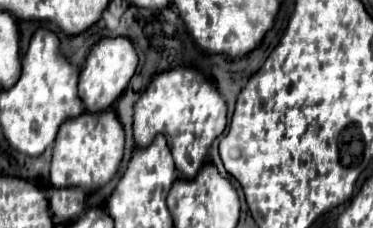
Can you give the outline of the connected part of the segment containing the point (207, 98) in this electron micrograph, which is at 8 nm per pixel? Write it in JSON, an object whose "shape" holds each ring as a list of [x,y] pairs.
{"shape":[[[176,67],[156,75],[134,105],[134,139],[136,145],[150,145],[162,133],[168,139],[180,177],[194,177],[204,165],[212,141],[226,127],[226,103],[218,89],[196,69]]]}

